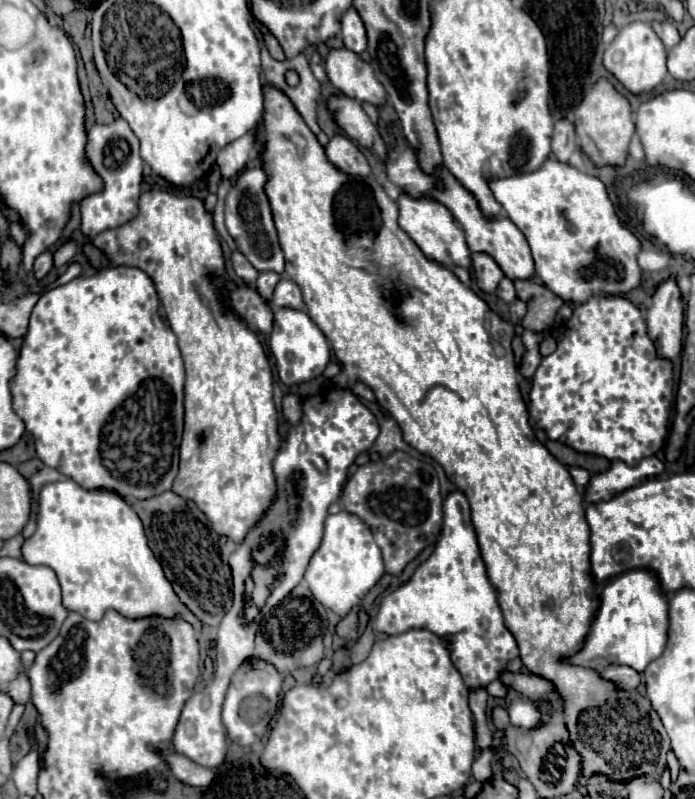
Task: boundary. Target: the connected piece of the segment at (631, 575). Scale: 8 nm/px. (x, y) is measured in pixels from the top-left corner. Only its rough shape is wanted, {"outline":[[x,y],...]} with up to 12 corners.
{"outline":[[650,570],[600,592],[578,652],[564,662],[638,672],[662,654],[666,596]]}

